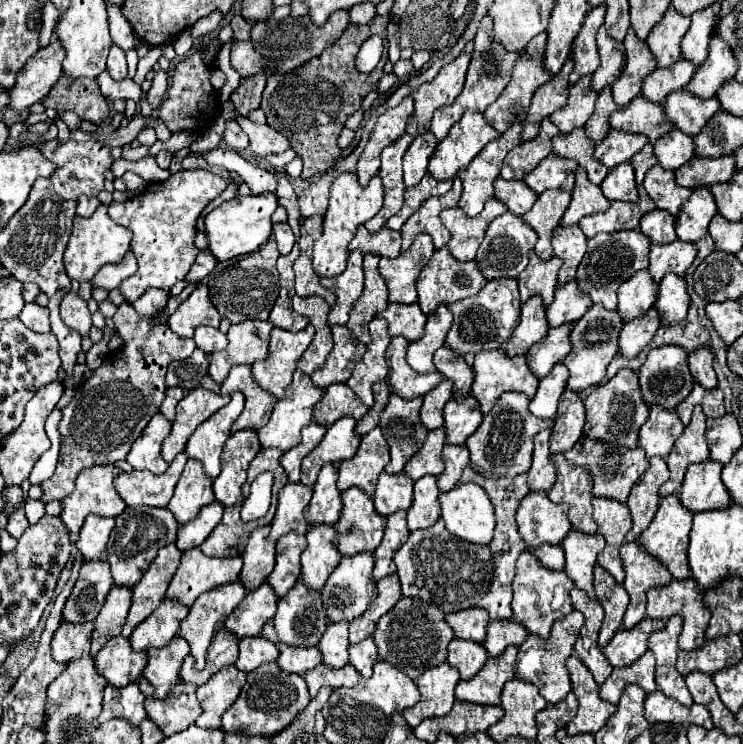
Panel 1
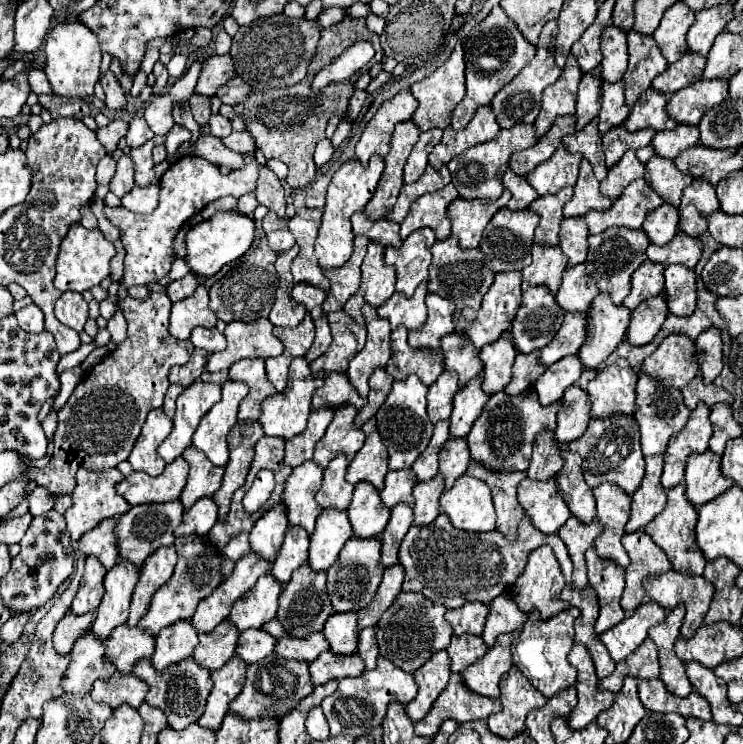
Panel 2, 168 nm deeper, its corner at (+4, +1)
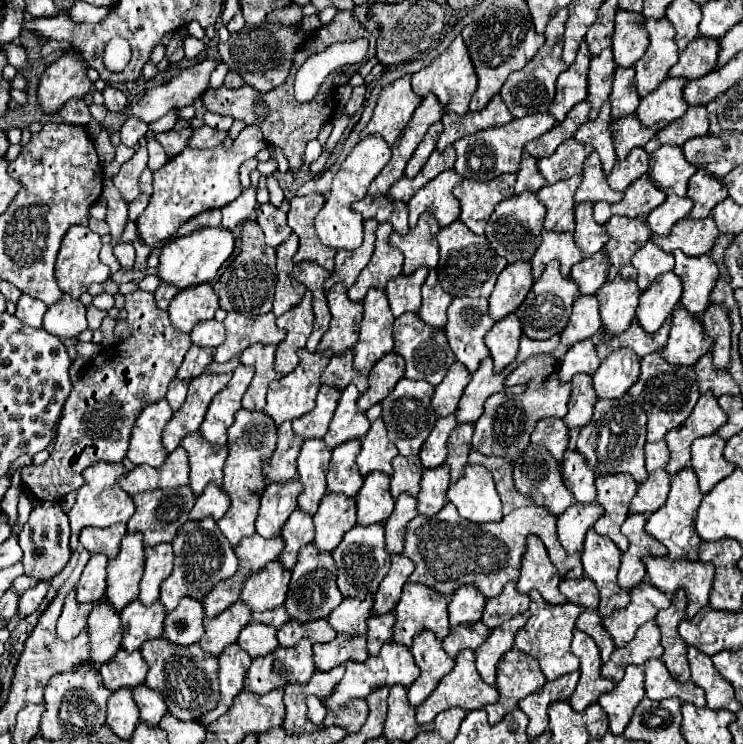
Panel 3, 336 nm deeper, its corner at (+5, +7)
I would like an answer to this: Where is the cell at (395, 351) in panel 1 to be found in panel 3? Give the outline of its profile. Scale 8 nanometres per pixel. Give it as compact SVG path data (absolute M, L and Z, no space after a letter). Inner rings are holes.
M407 312L407 316L395 318L395 324L393 324L393 344L395 344L393 350L399 356L403 356L403 360L405 360L405 376L411 378L411 380L425 380L425 382L437 386L443 380L443 376L447 374L447 370L451 368L451 364L455 362L453 352L451 352L451 348L447 344L445 332L439 330L439 328L427 328L417 318L417 314L411 316Z

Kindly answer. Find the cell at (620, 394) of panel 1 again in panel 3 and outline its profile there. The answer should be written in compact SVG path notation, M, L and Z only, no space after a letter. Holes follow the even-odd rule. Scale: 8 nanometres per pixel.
M623 348L611 352L593 374L593 388L599 398L623 396L639 376L639 358Z

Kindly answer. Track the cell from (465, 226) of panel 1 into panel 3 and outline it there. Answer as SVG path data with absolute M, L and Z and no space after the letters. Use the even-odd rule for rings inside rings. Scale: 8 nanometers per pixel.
M503 174L489 182L477 180L463 180L453 188L455 198L461 202L461 216L459 220L467 224L467 228L475 234L483 234L489 216L493 214L495 206L513 196L515 174Z

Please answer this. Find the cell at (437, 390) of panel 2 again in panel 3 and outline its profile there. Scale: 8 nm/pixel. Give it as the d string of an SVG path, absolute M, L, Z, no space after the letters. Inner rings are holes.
M455 362L449 370L447 376L439 386L435 386L435 392L431 396L431 406L437 416L447 416L457 410L457 402L463 394L463 388L469 384L469 372L463 368L463 364Z

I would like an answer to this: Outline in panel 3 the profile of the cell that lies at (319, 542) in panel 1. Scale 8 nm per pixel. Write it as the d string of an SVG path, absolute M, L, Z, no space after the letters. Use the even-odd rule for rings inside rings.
M325 494L317 514L313 516L313 544L321 552L333 552L343 534L355 526L355 500L339 494Z

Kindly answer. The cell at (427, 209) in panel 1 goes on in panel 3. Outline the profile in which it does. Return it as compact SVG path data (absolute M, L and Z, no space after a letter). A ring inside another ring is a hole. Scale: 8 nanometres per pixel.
M445 170L429 184L425 184L409 202L409 228L413 228L423 212L435 216L441 228L459 218L459 200L453 196L453 188L463 178L455 170Z

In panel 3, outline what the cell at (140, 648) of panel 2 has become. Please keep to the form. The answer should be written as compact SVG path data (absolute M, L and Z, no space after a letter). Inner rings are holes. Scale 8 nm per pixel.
M131 602L121 612L121 626L123 626L121 648L125 652L135 652L141 648L143 642L159 638L163 634L163 620L165 612L159 602L151 606Z

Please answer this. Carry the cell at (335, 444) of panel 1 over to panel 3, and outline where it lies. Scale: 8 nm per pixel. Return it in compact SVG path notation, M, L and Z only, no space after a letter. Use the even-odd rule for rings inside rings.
M349 384L341 392L335 416L329 424L329 432L323 438L327 448L335 448L347 440L363 438L367 434L367 428L371 426L371 422L365 418L363 412L357 410L357 404L355 404L357 396L359 396L359 390L353 384Z

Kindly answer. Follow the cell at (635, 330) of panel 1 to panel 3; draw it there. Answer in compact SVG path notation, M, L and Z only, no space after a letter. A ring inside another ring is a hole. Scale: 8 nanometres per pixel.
M673 272L659 276L659 280L655 280L655 284L651 284L651 288L647 288L639 298L637 322L641 324L641 328L649 334L657 332L665 318L673 312L679 298L681 280Z

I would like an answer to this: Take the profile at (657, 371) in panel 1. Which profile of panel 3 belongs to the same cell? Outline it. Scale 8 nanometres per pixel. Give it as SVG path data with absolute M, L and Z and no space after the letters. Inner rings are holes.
M679 304L673 312L669 340L661 348L661 356L671 366L693 366L709 350L711 350L711 340L705 336L699 318L689 314Z

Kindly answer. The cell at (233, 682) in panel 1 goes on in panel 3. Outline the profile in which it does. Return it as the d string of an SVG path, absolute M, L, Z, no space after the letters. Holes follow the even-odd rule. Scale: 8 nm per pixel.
M231 644L223 650L219 656L219 680L221 680L221 700L217 708L201 716L201 724L207 726L215 722L219 716L223 716L229 706L233 704L233 698L241 692L243 688L243 678L247 674L247 668L251 666L251 656L241 650L239 644Z

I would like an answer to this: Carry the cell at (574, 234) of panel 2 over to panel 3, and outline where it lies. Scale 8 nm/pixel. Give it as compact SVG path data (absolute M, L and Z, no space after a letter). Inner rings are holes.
M583 202L575 206L575 244L583 252L583 258L599 252L607 242L607 232L593 220L593 204Z

